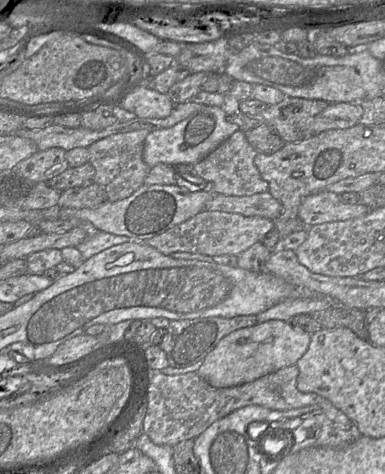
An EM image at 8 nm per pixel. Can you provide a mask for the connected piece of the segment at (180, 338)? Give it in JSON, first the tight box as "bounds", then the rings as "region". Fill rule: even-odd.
{"bounds":[158,315,257,368],"region":[[[241,315],[233,318],[204,317],[196,319],[169,320],[165,335],[158,345],[166,354],[169,366],[182,368],[202,363],[207,354],[219,341],[231,332],[253,326],[257,323],[255,315]]]}

